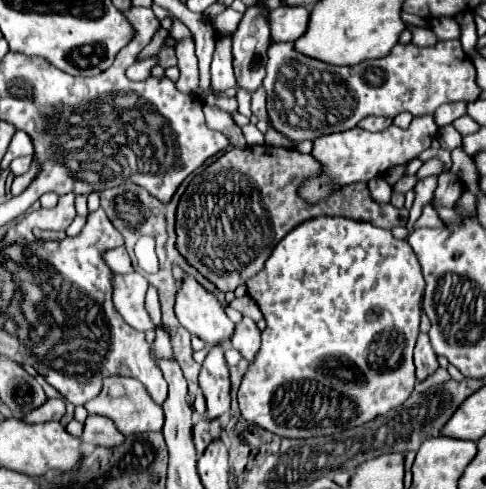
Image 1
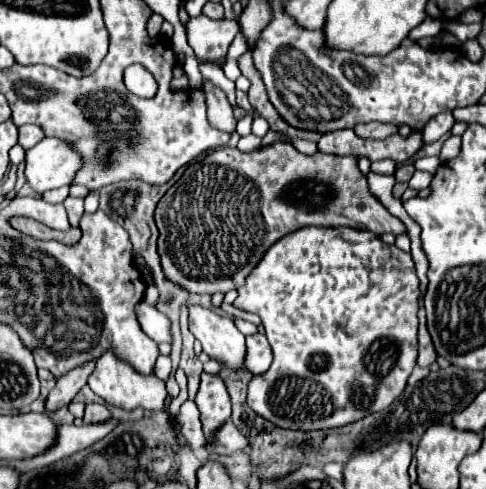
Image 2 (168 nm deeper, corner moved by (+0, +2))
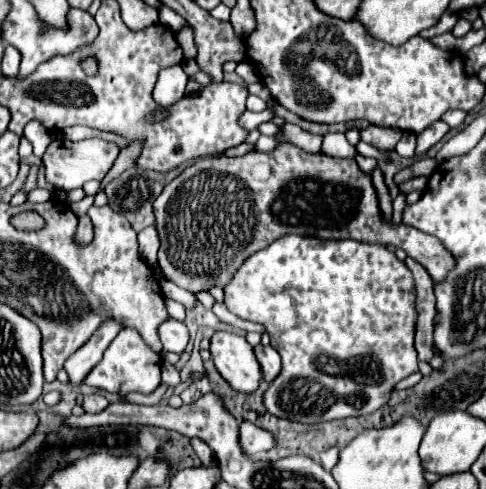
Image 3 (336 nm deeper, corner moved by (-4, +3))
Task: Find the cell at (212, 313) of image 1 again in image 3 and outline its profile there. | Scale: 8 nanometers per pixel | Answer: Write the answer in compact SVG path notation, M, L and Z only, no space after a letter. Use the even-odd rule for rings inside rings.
M216 331L210 343L210 353L218 373L228 385L240 393L254 393L262 381L262 369L254 349L238 333Z

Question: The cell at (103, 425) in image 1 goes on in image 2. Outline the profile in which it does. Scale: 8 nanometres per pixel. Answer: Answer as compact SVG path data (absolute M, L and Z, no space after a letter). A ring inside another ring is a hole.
M88 404L84 412L84 422L86 424L96 424L96 422L108 422L112 418L110 410L104 404Z

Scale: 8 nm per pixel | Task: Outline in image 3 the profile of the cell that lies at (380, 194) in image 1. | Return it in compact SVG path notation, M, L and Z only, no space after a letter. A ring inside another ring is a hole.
M344 133L322 135L322 151L334 157L354 157L356 155L356 149L346 141Z

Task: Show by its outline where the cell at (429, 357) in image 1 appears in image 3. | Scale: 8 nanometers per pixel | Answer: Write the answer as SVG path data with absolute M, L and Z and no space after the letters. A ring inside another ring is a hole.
M406 257L404 263L414 275L414 285L416 285L416 353L420 361L430 361L432 359L432 333L434 333L434 315L436 315L436 297L434 297L434 281L428 275L428 271L414 259Z

